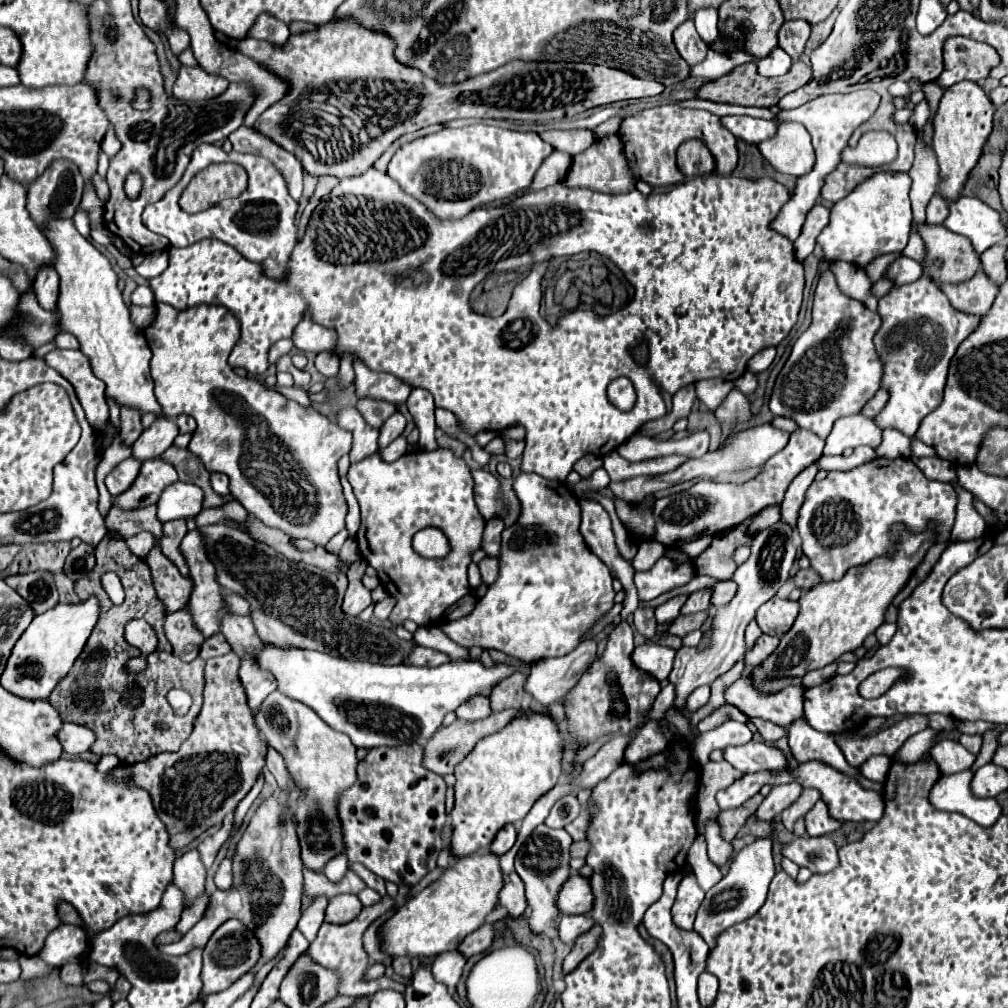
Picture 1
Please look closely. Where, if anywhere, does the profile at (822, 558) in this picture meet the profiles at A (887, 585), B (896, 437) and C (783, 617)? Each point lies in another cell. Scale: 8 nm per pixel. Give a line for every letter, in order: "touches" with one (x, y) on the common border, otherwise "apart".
A: touches (894, 552)
B: touches (893, 457)
C: apart

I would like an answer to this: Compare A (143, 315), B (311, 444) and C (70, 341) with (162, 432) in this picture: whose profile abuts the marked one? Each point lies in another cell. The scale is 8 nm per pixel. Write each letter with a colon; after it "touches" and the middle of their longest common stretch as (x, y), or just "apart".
A: apart
B: touches (169, 417)
C: apart

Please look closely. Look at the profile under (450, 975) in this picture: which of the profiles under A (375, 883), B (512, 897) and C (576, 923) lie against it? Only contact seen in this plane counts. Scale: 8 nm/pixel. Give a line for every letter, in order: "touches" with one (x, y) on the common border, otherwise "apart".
A: apart
B: apart
C: apart

